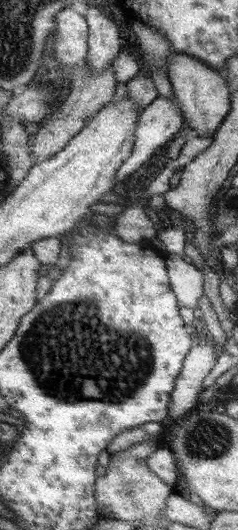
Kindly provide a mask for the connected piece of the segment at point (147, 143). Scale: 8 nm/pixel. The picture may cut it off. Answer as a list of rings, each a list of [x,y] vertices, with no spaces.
[[[157,95],[140,113],[138,124],[136,125],[135,135],[133,135],[133,150],[129,159],[117,170],[113,184],[125,182],[133,172],[145,166],[150,160],[156,159],[158,149],[167,145],[174,139],[175,134],[184,130],[181,112],[172,100]]]

